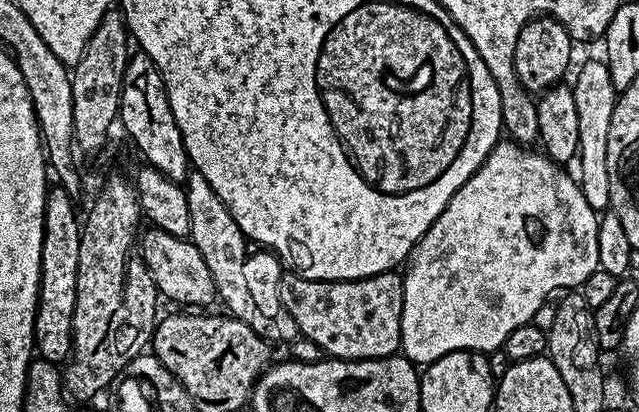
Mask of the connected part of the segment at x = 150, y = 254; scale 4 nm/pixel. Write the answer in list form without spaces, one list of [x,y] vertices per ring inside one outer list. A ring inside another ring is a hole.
[[[155,227],[143,230],[139,238],[140,251],[144,255],[144,262],[156,284],[157,294],[161,298],[169,297],[177,301],[180,307],[204,307],[213,300],[217,300],[215,281],[206,259],[202,259],[202,251],[190,239],[175,237],[166,231]]]

